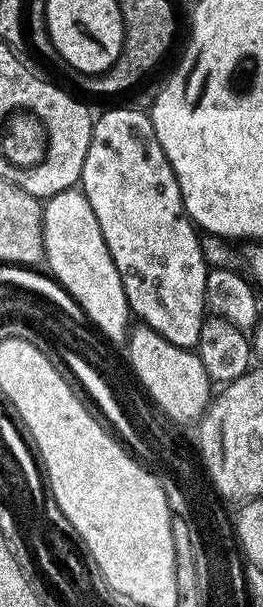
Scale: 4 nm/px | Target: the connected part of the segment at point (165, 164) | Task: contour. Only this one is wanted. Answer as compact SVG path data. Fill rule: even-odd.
M111 108L100 116L98 113L91 126L91 141L89 154L85 154L81 191L89 206L93 206L93 214L97 214L97 226L101 226L105 246L113 258L113 266L117 266L121 274L121 286L125 290L132 317L157 330L157 334L173 342L173 346L194 349L205 319L205 280L202 275L179 276L179 264L202 262L200 233L183 211L183 199L173 174L173 166L165 150L161 150L161 142L157 142L153 122L146 111Z

